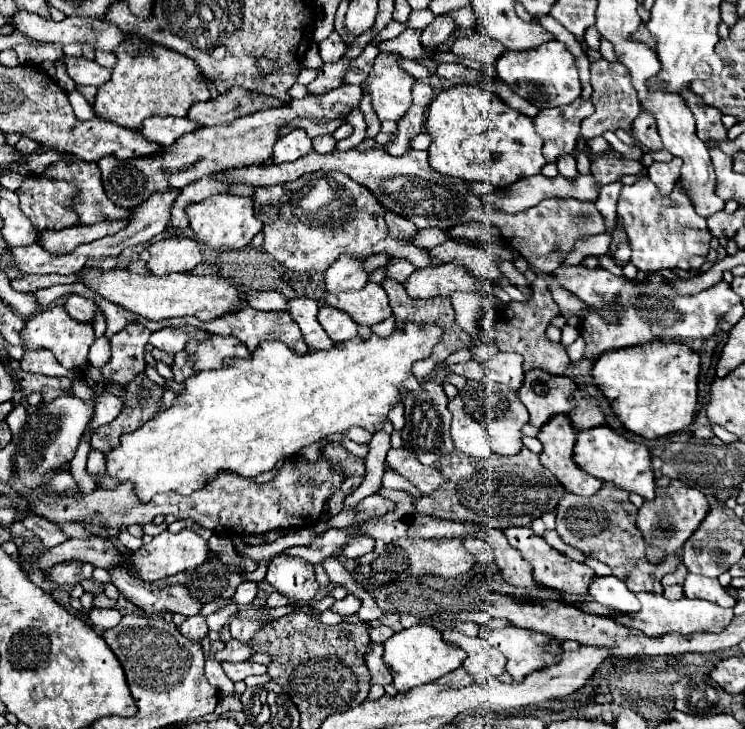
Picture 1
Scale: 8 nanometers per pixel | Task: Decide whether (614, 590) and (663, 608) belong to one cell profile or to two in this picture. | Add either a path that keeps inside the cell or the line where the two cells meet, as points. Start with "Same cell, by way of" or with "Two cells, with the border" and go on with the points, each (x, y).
Two cells, with the border (621, 613), (633, 614), (642, 611), (642, 603), (638, 600), (636, 594)

